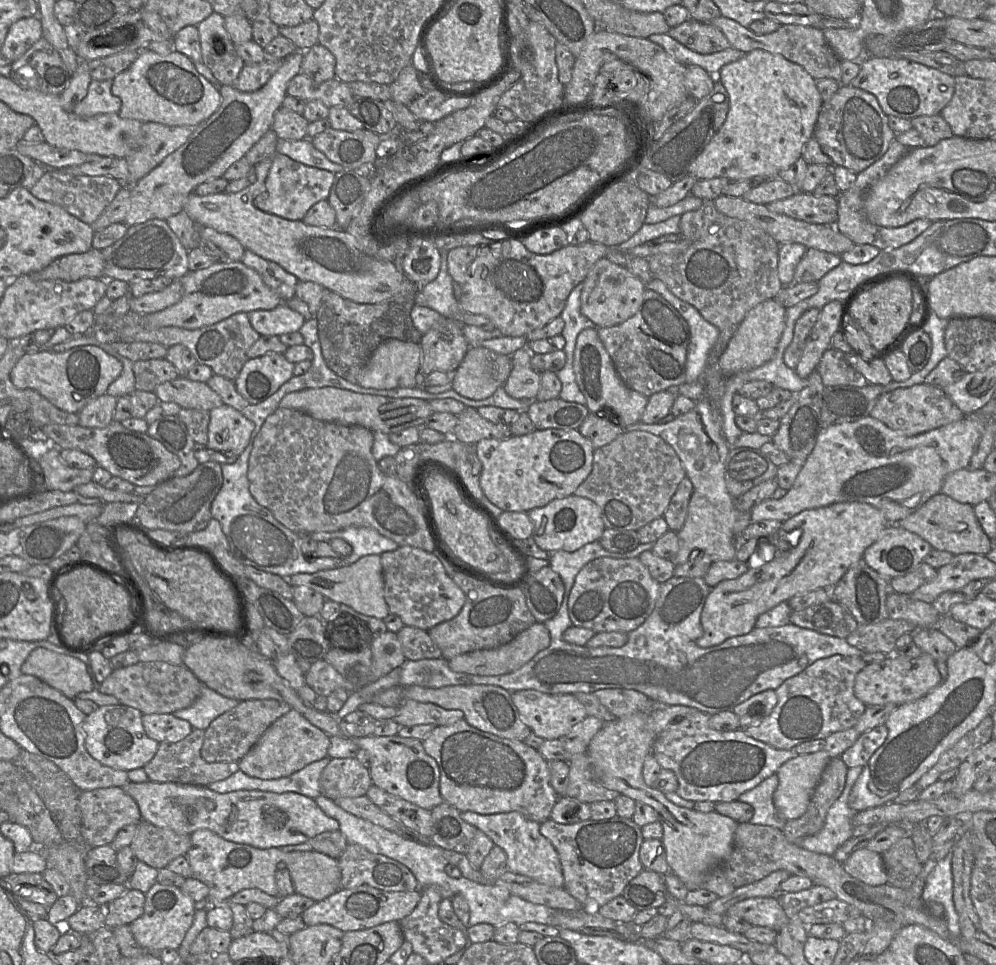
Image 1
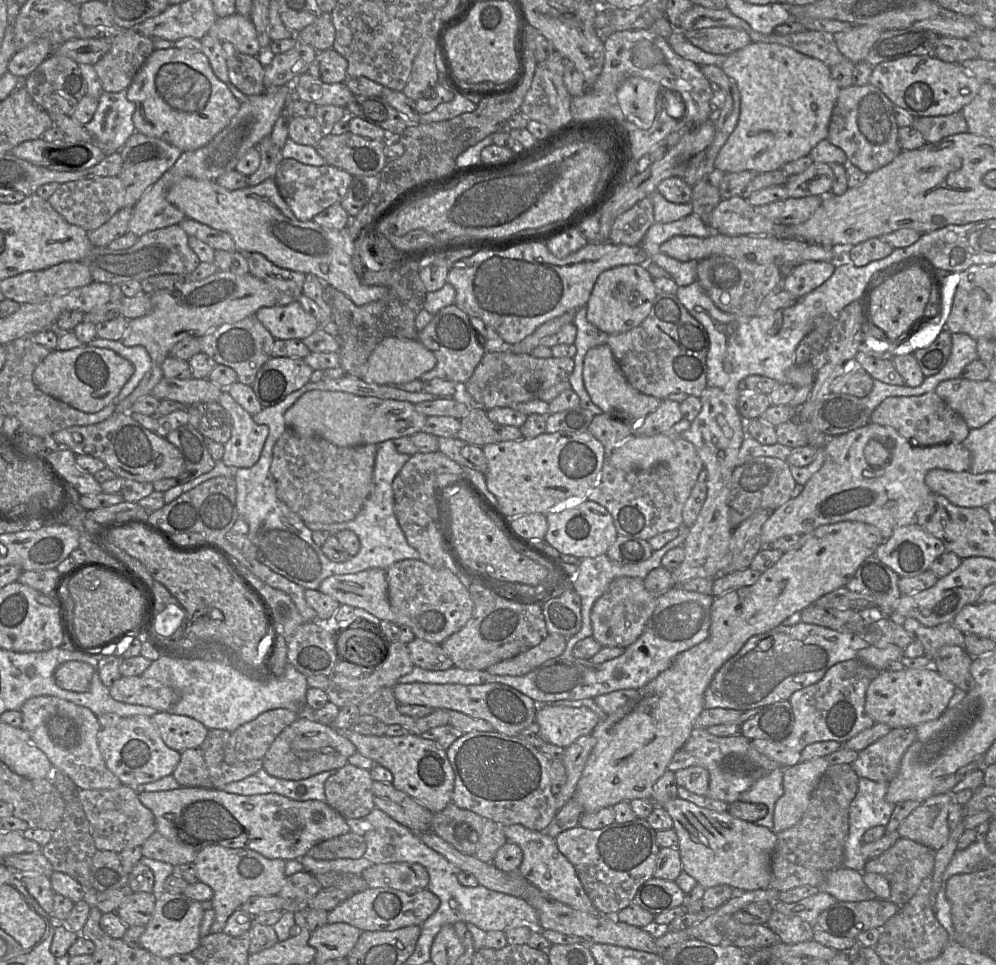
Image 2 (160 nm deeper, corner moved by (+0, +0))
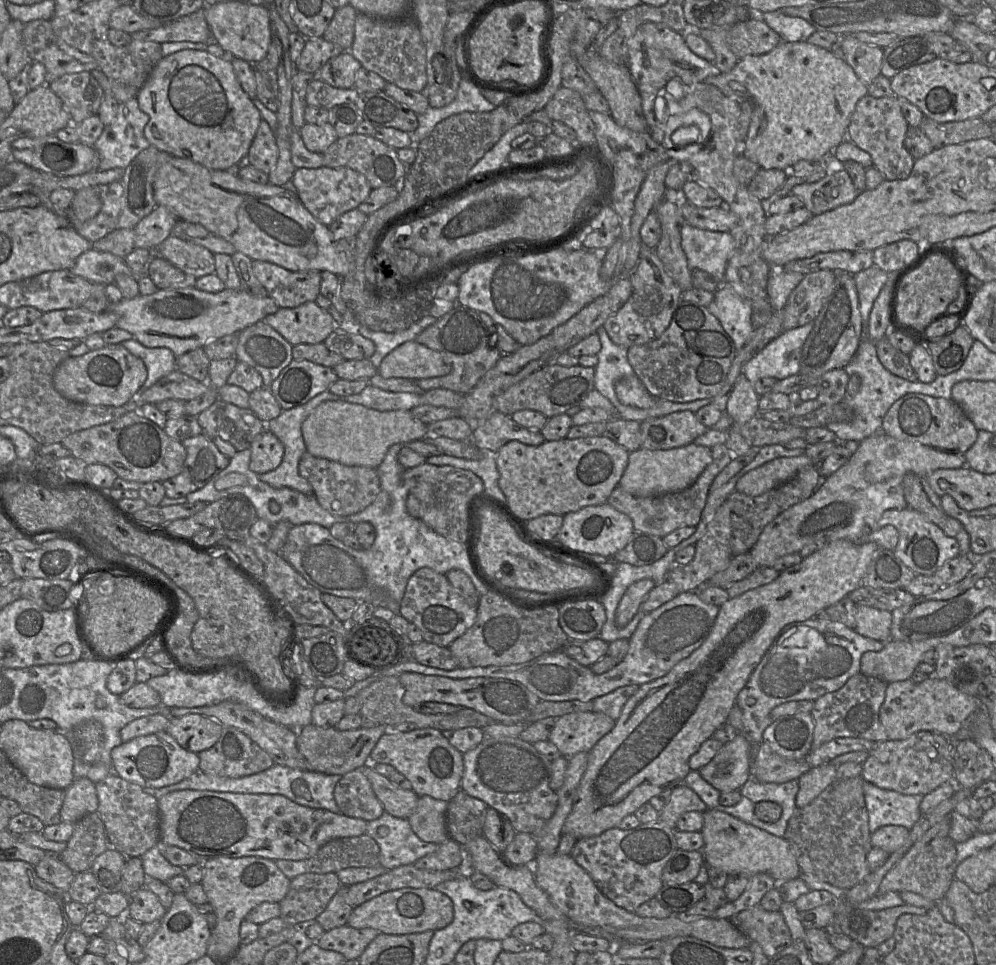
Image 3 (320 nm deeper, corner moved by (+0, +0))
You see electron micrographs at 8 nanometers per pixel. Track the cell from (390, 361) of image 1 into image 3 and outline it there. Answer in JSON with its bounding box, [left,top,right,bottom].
[378,340,452,379]

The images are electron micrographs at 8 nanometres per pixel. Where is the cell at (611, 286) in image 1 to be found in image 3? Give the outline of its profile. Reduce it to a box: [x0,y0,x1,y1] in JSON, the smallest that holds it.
[603,243,682,348]

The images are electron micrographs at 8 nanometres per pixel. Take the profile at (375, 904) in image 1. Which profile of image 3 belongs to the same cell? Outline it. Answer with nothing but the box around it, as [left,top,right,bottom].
[347,888,454,935]

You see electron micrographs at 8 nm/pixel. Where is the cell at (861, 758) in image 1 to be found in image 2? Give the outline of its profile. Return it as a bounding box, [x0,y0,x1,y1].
[850,728,915,783]

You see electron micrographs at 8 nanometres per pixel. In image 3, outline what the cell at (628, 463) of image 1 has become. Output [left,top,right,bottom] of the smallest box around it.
[607,444,735,537]

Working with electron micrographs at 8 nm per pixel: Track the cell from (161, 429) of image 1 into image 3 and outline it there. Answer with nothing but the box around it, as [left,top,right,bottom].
[162,434,230,498]

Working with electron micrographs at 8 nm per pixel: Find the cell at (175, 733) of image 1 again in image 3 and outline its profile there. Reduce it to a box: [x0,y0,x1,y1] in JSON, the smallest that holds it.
[166,714,223,754]

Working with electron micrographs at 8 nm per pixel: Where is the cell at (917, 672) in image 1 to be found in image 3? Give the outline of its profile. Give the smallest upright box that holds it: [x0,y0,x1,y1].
[879,677,979,740]

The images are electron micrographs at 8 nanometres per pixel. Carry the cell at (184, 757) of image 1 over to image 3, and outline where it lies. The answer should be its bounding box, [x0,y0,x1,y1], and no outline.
[198,727,274,778]

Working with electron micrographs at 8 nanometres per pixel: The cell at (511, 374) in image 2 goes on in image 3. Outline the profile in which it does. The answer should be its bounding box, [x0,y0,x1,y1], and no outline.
[493,363,595,418]

